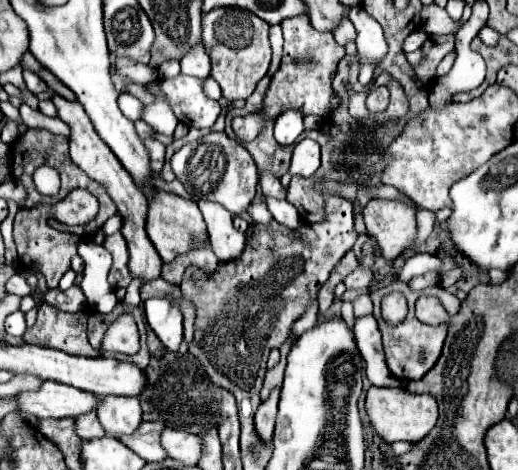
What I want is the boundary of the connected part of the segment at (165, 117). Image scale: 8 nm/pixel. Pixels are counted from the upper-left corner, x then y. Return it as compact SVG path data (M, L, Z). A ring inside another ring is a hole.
M148 82L146 84L146 92L150 92L154 96L152 104L146 104L142 110L142 120L152 126L156 132L162 132L166 136L172 136L178 118L174 116L174 112L170 110L170 102L166 100L166 96L160 92L160 82Z

